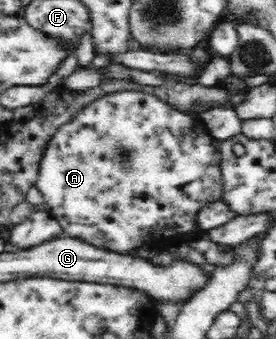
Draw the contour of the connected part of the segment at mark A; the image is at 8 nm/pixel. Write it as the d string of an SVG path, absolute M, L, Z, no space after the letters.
M140 90L117 91L106 96L99 97L84 107L82 111L77 112L68 122L64 122L50 140L46 143L44 155L40 159L40 169L38 169L38 181L35 183L37 189L42 193L47 210L52 217L58 220L62 227L60 238L78 238L86 243L91 243L97 248L110 250L120 254L130 254L134 249L142 247L143 243L152 243L156 241L158 235L172 235L173 233L196 233L195 227L196 213L200 211L202 205L208 201L214 201L222 197L222 182L220 174L220 151L214 148L213 140L210 135L202 133L202 139L192 139L192 145L186 145L186 139L190 137L194 129L194 121L188 117L184 111L180 111L164 100L155 95L142 93Z

